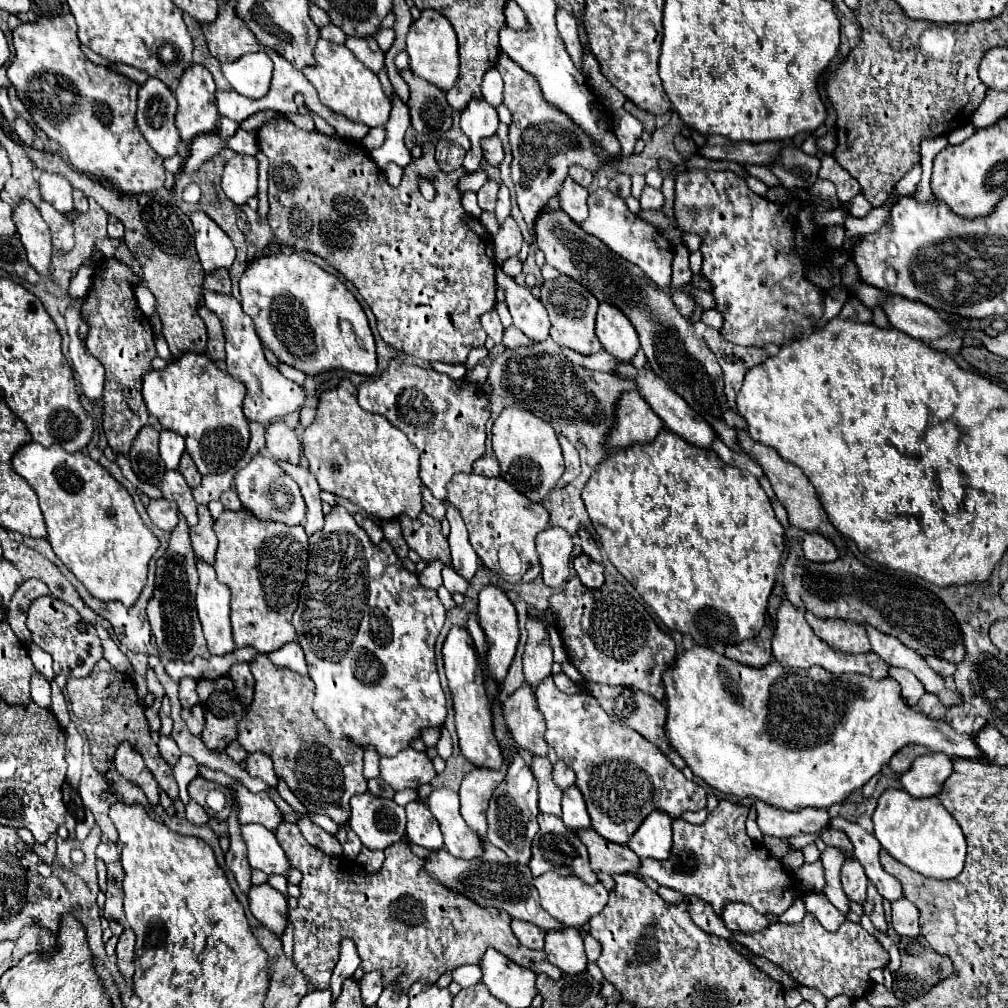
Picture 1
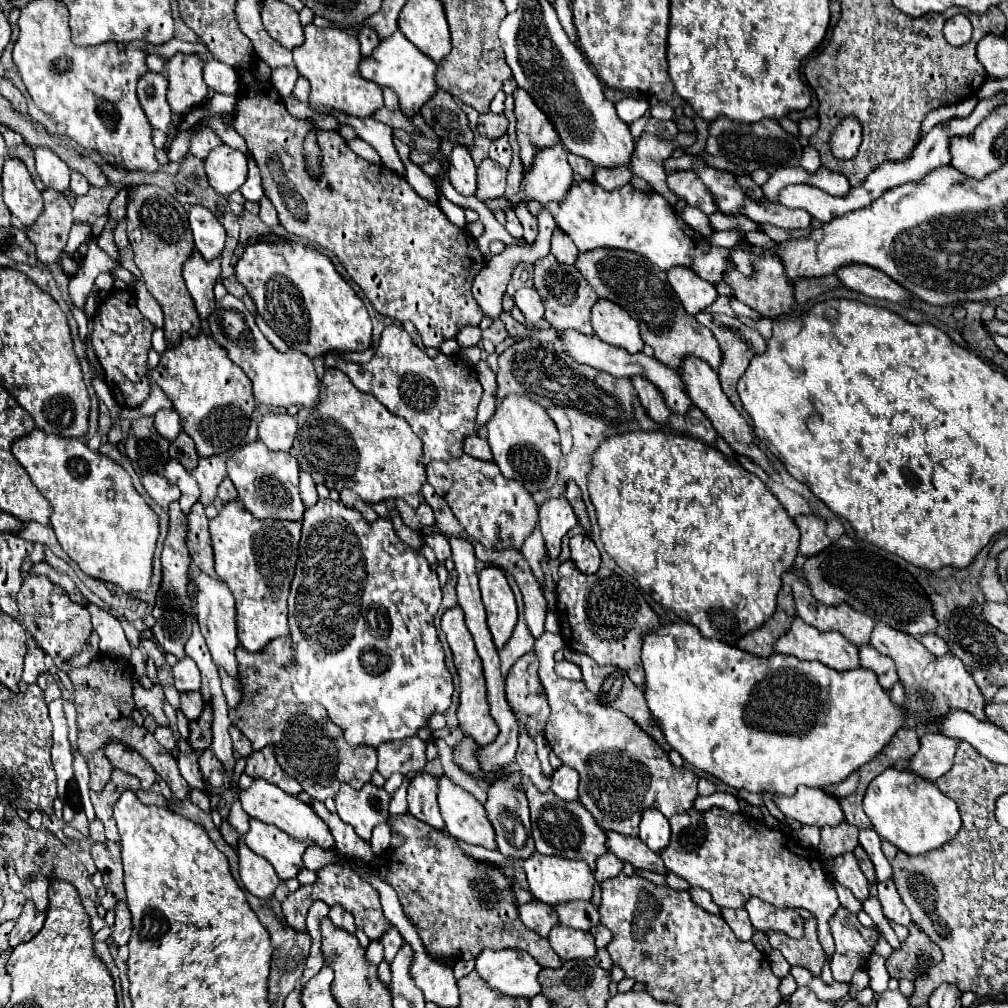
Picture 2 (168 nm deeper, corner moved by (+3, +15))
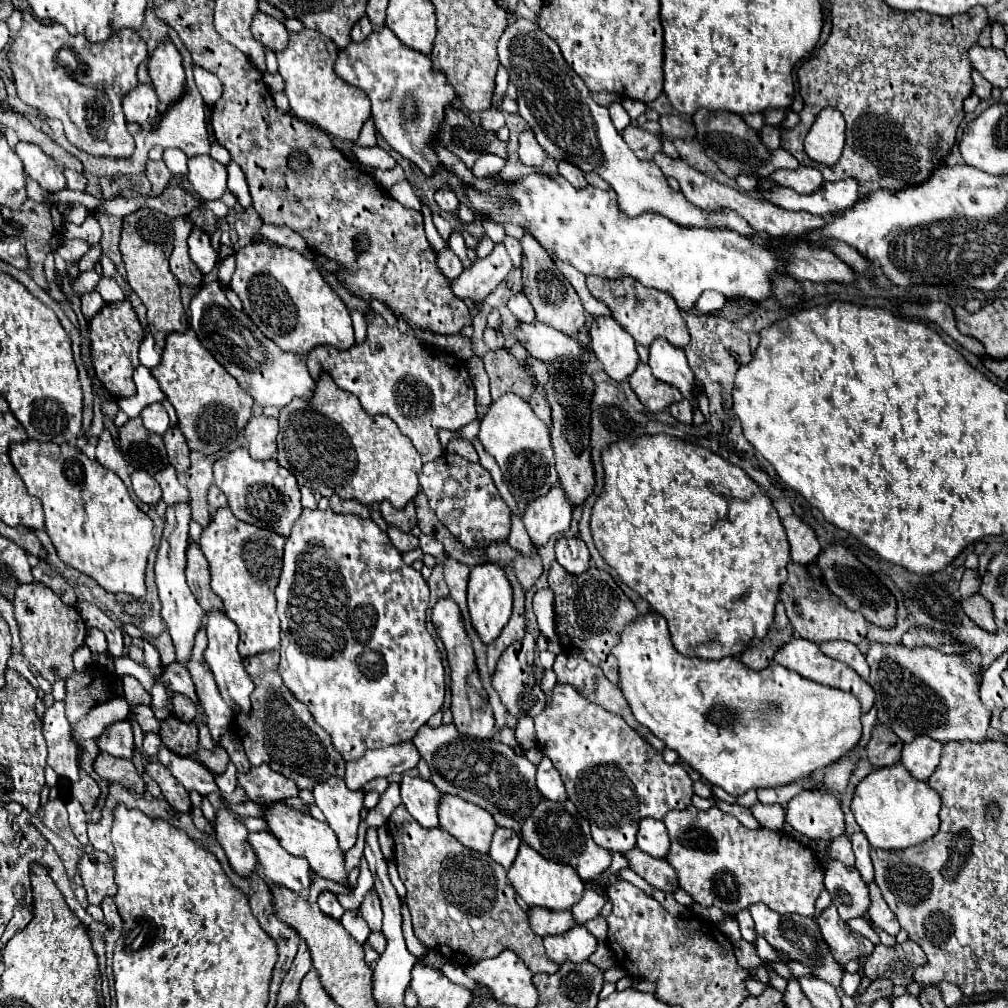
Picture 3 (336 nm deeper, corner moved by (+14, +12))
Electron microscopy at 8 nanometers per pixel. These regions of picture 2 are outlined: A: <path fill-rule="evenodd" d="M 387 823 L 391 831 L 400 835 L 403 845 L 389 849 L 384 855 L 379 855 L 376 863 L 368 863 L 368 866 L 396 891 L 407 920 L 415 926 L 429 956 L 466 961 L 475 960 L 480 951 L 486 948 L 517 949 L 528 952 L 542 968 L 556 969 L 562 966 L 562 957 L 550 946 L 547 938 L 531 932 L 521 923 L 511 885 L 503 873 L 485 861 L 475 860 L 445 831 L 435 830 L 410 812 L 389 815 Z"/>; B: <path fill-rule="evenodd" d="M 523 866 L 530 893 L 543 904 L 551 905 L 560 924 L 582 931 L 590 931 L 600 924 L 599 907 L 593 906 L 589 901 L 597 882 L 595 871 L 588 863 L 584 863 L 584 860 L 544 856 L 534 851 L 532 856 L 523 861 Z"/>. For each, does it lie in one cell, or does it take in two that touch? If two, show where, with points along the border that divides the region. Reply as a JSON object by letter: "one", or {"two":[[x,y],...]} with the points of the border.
{"A":"one","B":{"two":[[588,901],[571,900],[551,905]]}}

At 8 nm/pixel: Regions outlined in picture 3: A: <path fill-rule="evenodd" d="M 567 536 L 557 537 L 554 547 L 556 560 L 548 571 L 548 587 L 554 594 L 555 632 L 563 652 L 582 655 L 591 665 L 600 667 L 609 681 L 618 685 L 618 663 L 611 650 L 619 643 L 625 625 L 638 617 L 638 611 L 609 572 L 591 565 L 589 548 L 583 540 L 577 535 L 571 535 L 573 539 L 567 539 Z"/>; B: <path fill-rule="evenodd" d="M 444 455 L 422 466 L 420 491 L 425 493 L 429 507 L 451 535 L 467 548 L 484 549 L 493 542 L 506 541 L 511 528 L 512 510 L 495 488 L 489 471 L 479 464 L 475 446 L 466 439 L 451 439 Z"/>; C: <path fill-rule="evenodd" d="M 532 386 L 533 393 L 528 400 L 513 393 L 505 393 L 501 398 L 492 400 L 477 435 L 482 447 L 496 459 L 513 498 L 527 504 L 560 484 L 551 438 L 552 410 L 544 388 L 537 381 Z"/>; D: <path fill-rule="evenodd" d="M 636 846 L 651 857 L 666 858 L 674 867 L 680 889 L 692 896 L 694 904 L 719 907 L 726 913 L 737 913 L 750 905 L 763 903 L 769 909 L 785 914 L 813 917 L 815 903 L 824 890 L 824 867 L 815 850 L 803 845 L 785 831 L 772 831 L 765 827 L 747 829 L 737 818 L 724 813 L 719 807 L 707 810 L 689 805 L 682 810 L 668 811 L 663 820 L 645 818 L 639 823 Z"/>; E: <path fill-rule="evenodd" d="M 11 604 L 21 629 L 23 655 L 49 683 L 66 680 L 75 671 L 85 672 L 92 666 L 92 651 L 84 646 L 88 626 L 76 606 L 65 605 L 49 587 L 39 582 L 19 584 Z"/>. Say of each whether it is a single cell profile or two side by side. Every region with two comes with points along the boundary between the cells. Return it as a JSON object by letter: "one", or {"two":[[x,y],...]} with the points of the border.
{"A":{"two":[[556,559],[566,570],[573,574],[580,574],[591,565]]},"B":{"two":[[445,452],[456,453],[472,462],[478,462]]},"C":{"two":[[528,400],[528,405],[532,411],[549,428]]},"D":{"two":[[662,820],[669,840],[669,849],[666,857]]},"E":{"two":[[84,646],[79,646],[72,653],[72,663],[75,670]]}}

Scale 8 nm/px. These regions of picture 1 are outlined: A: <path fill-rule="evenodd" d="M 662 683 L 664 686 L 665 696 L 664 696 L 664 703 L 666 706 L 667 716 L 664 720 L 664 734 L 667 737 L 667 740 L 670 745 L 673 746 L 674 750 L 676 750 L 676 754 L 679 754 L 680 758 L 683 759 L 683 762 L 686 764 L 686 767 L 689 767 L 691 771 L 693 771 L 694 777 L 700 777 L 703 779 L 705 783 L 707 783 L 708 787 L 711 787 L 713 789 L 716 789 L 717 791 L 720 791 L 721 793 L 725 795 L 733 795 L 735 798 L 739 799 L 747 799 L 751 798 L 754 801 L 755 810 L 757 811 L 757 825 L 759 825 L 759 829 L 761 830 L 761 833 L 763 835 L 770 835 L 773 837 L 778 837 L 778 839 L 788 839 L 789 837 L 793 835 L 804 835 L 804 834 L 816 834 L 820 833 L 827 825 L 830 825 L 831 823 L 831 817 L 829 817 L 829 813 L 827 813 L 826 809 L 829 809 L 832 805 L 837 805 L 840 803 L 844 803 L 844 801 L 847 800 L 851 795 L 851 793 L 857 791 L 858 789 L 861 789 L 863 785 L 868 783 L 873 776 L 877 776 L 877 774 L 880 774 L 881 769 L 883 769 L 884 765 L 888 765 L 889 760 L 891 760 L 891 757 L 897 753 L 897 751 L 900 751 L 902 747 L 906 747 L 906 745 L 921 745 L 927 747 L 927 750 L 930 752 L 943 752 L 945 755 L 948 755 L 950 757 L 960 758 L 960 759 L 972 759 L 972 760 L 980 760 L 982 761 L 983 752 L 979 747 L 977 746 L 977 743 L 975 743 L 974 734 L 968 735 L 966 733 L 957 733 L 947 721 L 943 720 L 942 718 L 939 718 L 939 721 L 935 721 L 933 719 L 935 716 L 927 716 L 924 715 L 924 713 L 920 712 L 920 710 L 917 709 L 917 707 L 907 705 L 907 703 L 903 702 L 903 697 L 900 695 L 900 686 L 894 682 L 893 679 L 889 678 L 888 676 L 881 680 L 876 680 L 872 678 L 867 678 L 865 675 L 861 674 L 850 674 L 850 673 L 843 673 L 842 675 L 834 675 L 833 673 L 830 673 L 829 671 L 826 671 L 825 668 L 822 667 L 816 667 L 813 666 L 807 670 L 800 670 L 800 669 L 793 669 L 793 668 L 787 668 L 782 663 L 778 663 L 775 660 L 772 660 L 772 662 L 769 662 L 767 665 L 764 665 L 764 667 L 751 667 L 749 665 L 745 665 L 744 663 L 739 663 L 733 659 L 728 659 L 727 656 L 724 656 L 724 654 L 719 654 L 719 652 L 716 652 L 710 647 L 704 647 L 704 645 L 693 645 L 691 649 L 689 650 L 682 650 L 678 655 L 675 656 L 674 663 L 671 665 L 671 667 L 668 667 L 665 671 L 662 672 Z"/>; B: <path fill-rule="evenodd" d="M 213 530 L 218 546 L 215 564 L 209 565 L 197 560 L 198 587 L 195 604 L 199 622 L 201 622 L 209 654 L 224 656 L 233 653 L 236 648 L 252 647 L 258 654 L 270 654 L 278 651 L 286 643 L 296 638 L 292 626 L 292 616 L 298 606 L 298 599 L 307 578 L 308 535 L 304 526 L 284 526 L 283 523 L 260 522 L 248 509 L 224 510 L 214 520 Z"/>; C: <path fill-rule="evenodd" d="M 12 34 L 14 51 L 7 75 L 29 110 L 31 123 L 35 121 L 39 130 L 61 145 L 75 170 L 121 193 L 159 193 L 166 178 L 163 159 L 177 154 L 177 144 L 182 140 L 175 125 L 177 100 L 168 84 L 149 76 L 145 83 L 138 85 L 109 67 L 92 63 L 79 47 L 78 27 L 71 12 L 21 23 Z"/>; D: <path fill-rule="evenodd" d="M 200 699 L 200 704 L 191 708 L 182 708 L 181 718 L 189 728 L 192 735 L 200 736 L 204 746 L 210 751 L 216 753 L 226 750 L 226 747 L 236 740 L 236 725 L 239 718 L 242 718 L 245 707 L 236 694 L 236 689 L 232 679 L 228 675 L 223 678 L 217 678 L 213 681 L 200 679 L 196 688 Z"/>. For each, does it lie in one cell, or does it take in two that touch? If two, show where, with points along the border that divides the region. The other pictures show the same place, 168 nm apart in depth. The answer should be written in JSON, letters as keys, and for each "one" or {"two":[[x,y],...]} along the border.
{"A":{"two":[[753,800],[764,801],[787,810],[796,810],[807,806],[825,809]]},"B":{"two":[[213,566],[215,576],[230,591],[229,617],[232,639],[236,647]]},"C":{"two":[[140,85],[137,91],[136,124],[147,143],[163,158]]},"D":{"two":[[200,704],[205,720],[200,735]]}}

